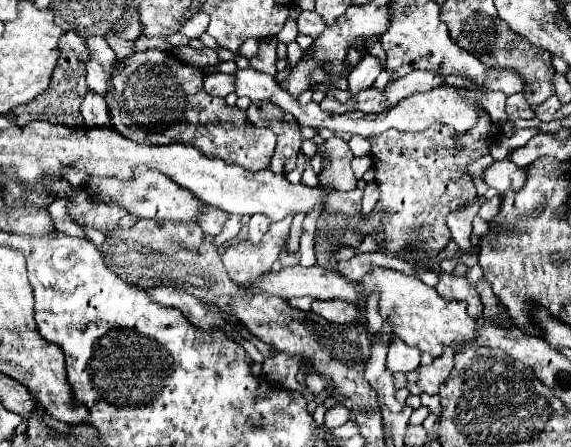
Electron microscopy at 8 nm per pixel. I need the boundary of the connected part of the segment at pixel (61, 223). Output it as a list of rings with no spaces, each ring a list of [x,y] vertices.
[[[56,198],[50,206],[48,206],[48,212],[52,216],[52,222],[54,222],[54,228],[58,232],[66,232],[70,236],[84,236],[82,228],[70,218],[68,214],[68,198]]]

